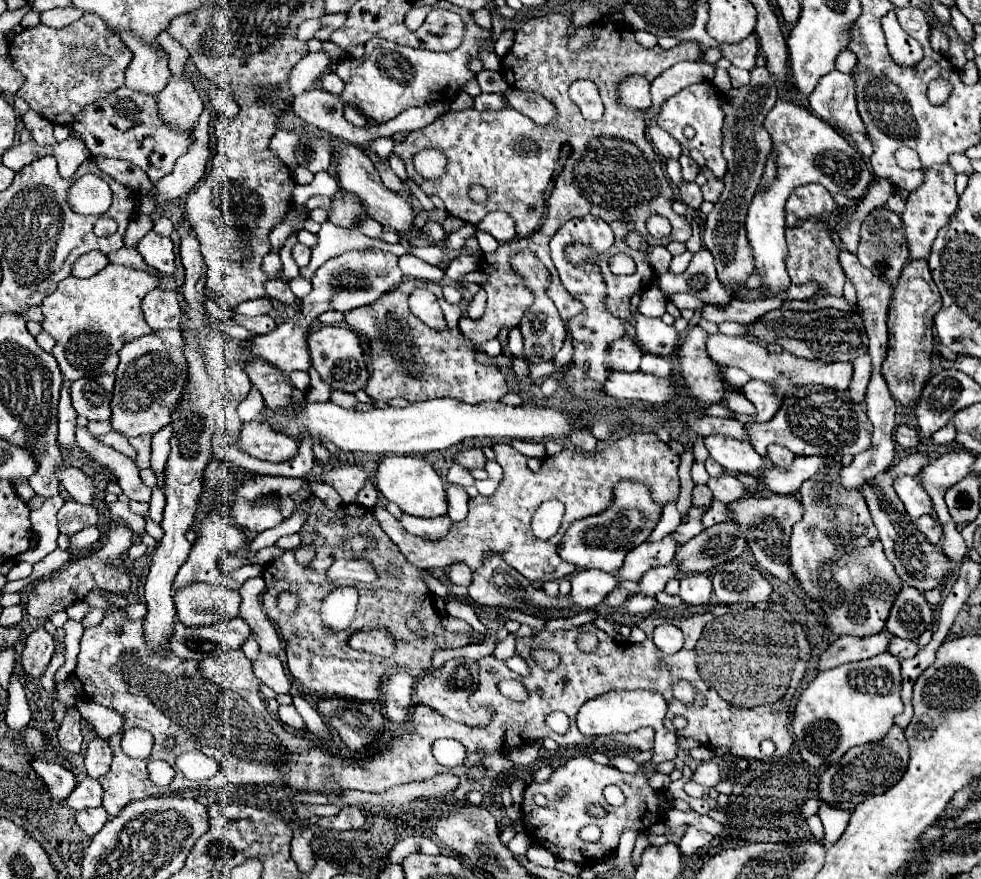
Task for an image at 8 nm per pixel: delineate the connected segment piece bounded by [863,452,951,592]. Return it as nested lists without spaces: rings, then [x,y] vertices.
[[[909,454],[903,460],[899,460],[895,466],[891,466],[887,472],[881,472],[881,476],[875,476],[873,480],[863,484],[863,496],[867,500],[867,506],[871,510],[873,522],[879,530],[879,540],[883,544],[883,552],[887,556],[887,560],[895,566],[897,576],[901,578],[903,584],[909,584],[921,592],[925,590],[933,590],[939,584],[943,584],[947,580],[947,576],[951,574],[951,562],[949,558],[939,550],[939,546],[929,544],[925,540],[925,536],[921,532],[917,532],[917,528],[913,526],[911,520],[903,520],[899,516],[907,516],[901,500],[897,498],[895,490],[893,490],[893,480],[901,474],[909,474],[909,476],[917,476],[923,466],[929,462],[929,454]]]

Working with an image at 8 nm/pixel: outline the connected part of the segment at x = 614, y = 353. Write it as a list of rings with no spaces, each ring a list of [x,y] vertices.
[[[623,336],[607,348],[607,368],[617,372],[637,372],[641,354],[641,348],[629,336]]]

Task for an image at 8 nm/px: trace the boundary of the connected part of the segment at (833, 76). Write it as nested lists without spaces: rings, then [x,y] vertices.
[[[833,70],[831,74],[823,76],[817,84],[817,88],[813,90],[813,94],[809,96],[809,104],[811,110],[815,112],[815,116],[823,118],[825,122],[829,122],[845,140],[849,140],[859,152],[863,152],[865,156],[873,154],[873,148],[869,144],[867,138],[867,130],[865,124],[857,112],[857,96],[855,96],[855,76],[853,74],[843,74],[839,70]]]

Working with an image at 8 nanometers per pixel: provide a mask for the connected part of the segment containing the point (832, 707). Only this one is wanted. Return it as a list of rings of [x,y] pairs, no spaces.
[[[885,652],[867,660],[847,662],[831,670],[823,670],[817,678],[801,692],[799,702],[793,712],[793,736],[797,738],[799,752],[809,766],[831,766],[841,760],[841,756],[853,748],[867,742],[883,740],[889,728],[893,726],[893,718],[903,712],[901,702],[901,660],[897,656]]]

